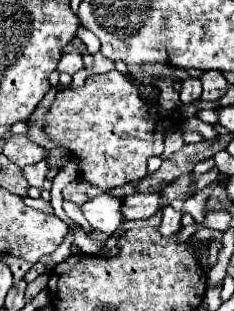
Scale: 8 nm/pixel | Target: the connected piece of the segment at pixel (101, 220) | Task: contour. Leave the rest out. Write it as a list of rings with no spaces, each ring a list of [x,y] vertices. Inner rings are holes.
[[[100,194],[100,196],[84,202],[80,206],[80,210],[94,230],[114,234],[114,230],[118,228],[120,220],[122,220],[120,206],[122,206],[122,198],[116,198],[112,194]]]

